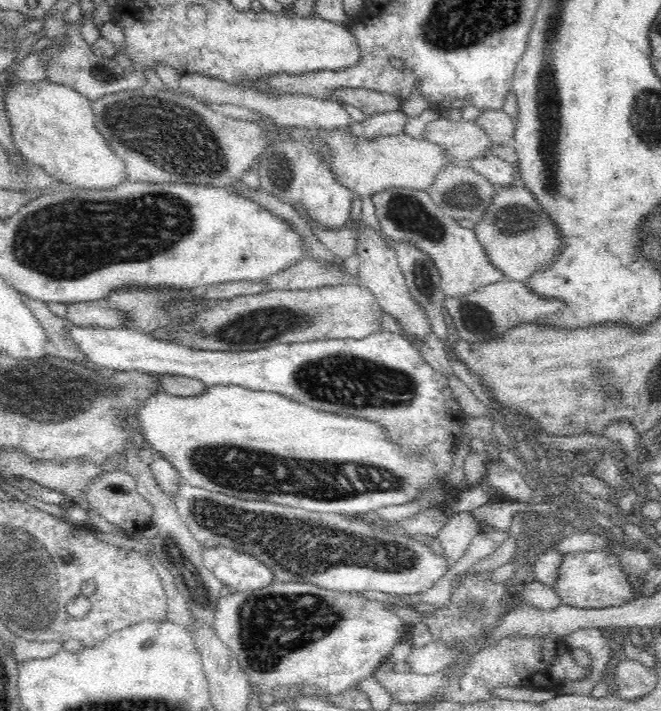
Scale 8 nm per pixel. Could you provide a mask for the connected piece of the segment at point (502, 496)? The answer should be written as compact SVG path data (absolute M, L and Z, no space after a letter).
M489 461L487 464L487 477L479 480L479 483L487 482L492 488L498 490L497 499L529 504L532 492L536 488L530 487L525 478L508 467L503 461Z

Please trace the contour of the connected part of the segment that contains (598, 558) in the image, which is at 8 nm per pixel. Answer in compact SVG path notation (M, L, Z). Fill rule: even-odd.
M610 551L572 552L564 555L554 587L562 603L581 609L622 606L640 597L640 594L634 595L632 583L628 581L622 564Z

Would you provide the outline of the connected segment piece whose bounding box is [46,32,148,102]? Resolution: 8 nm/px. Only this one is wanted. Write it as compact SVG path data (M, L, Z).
M72 32L70 46L60 50L58 55L52 57L48 65L46 67L48 81L66 84L92 102L107 94L140 90L148 87L143 68L125 72L120 65L116 65L113 58L107 59L96 56L91 47L77 32Z

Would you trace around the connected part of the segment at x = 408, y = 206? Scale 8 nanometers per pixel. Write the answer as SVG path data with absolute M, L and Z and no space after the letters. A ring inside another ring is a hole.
M392 187L370 196L381 227L394 243L406 241L426 253L440 269L441 291L447 298L458 298L504 280L504 273L492 265L473 229L462 227L444 214L424 190Z

